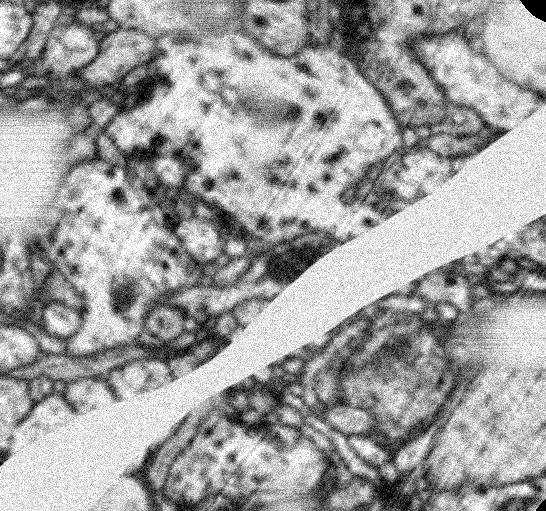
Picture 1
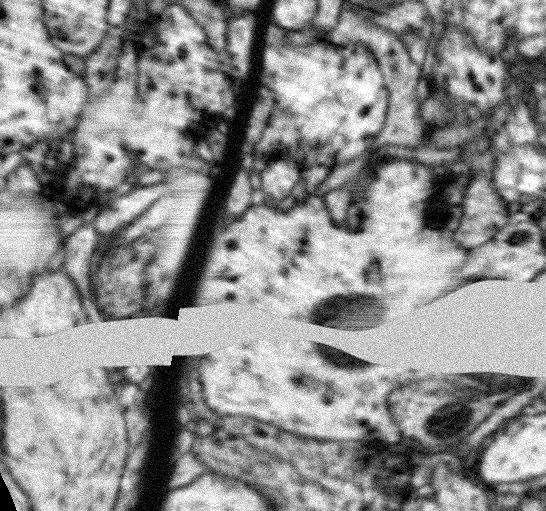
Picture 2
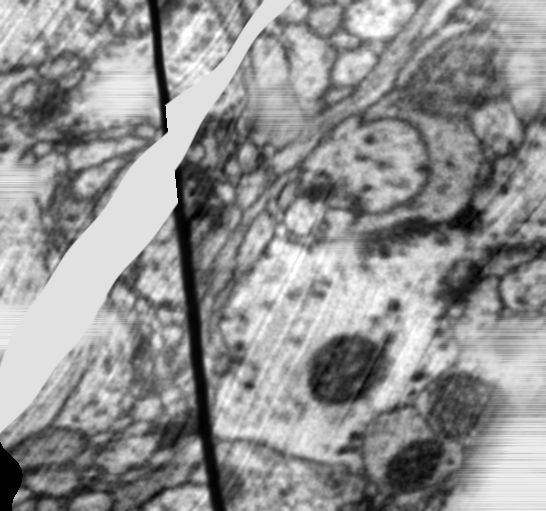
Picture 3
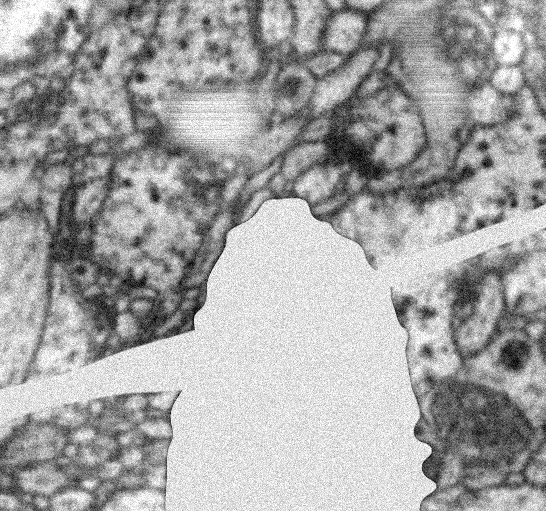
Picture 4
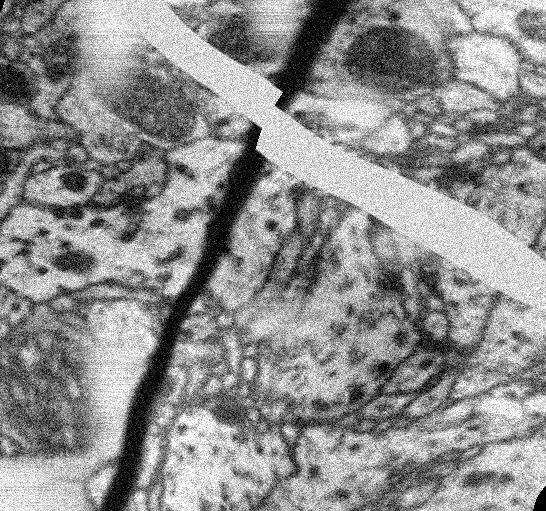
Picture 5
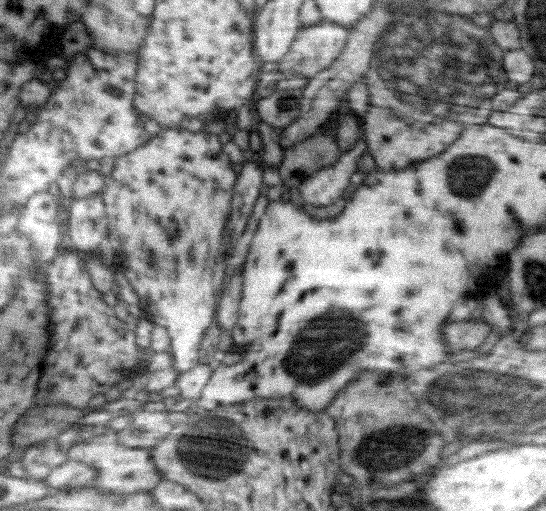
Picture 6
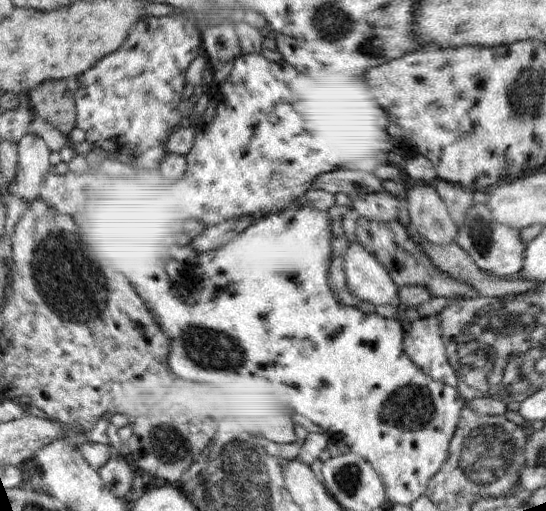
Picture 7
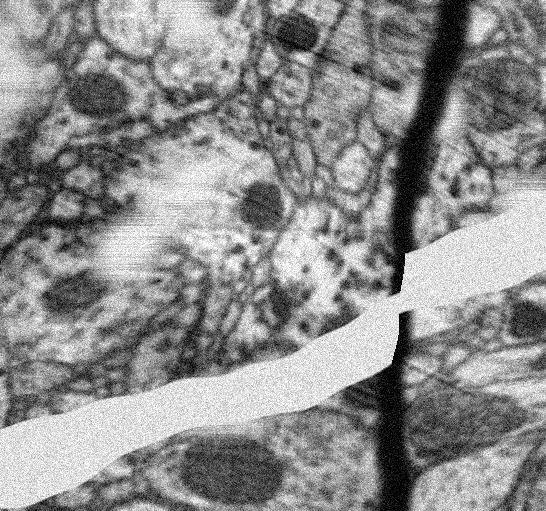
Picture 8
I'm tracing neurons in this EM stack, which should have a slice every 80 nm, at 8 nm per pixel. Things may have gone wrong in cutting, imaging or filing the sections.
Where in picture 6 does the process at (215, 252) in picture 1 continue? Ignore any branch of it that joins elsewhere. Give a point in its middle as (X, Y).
(324, 188)

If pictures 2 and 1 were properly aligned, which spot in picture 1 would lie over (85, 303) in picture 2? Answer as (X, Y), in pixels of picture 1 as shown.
(447, 419)

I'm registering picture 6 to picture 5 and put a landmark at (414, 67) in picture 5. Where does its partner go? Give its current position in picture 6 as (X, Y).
(196, 450)

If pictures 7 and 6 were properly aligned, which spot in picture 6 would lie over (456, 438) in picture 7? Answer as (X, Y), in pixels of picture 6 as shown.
(523, 136)

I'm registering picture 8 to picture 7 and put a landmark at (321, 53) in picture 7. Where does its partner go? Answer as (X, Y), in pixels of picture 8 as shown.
(130, 116)

